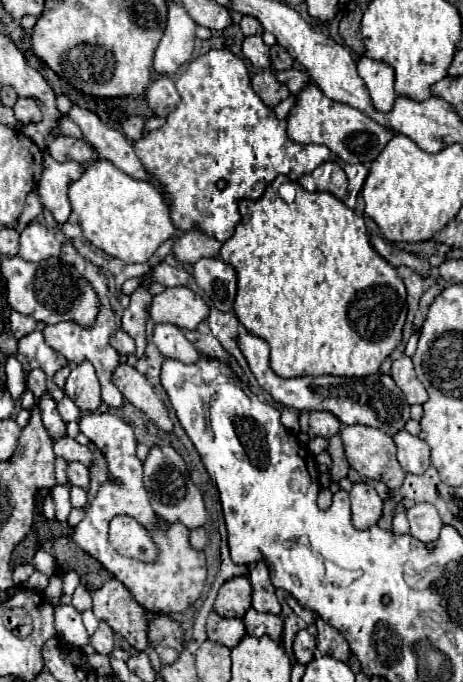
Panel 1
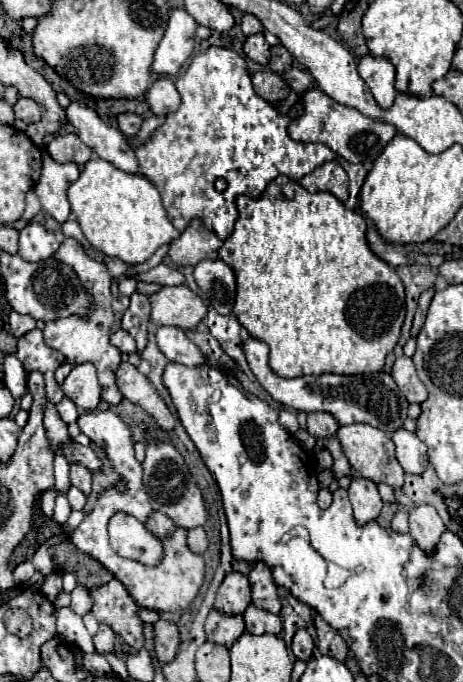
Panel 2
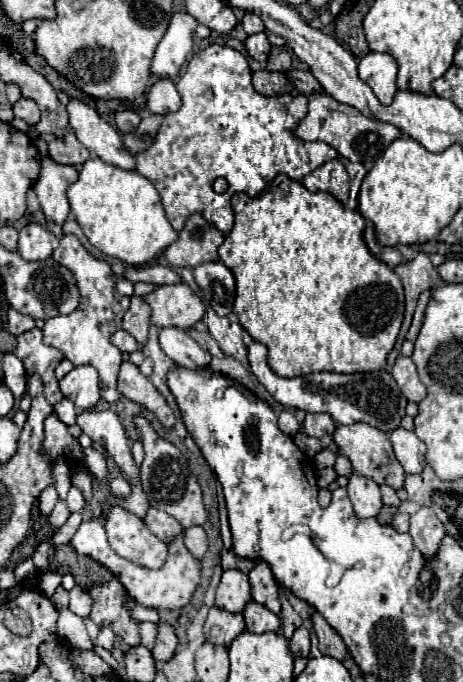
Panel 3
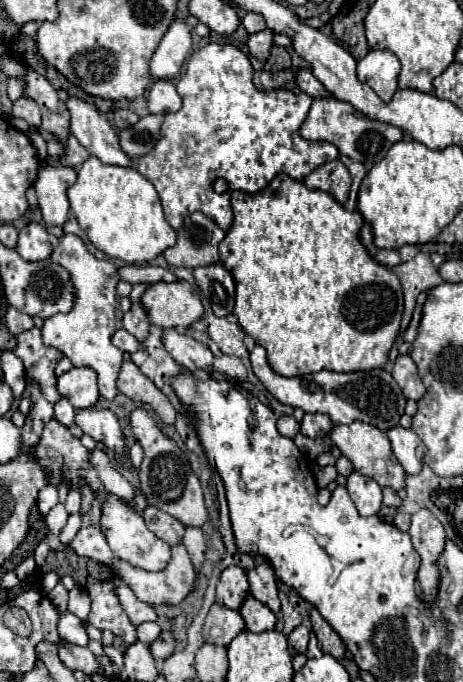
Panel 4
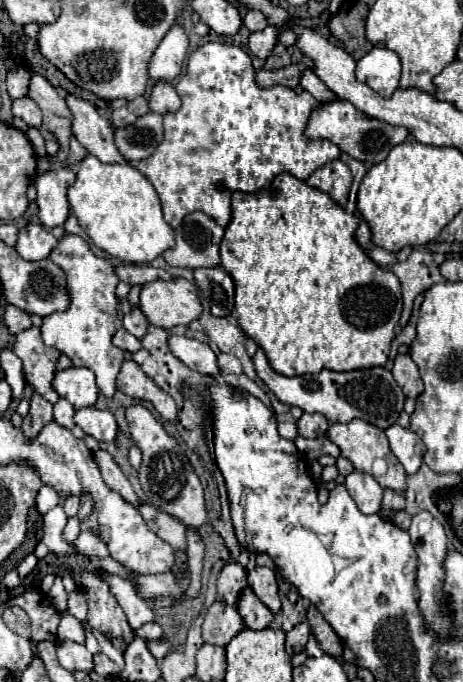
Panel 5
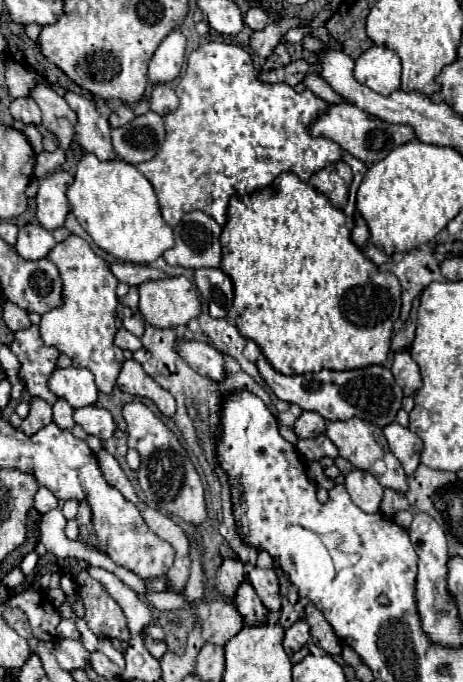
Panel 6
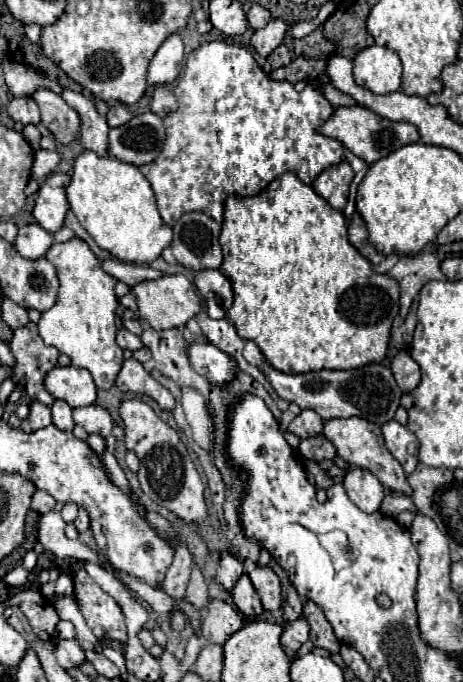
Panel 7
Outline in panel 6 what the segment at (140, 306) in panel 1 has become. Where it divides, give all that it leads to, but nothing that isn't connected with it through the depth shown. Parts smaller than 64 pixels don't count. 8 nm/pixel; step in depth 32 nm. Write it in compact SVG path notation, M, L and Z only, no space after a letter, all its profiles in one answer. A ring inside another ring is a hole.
M134 314L130 318L124 318L124 328L130 330L134 336L142 336L144 334L144 322L140 314Z

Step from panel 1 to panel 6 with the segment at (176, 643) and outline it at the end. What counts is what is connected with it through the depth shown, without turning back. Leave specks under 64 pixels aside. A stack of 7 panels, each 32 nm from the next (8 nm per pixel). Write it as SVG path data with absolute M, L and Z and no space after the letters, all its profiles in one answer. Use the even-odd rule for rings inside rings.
M142 634L142 638L144 638L144 642L146 642L148 652L150 652L154 658L162 658L162 656L164 656L164 652L166 652L166 644L164 644L164 642L156 642L156 640L152 640L152 638L146 636L146 634Z

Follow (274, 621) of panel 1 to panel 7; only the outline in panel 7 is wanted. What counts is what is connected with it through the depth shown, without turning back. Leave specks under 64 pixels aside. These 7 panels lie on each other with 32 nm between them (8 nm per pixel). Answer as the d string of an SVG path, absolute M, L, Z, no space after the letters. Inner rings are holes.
M242 574L240 580L234 584L234 588L232 588L232 600L238 606L238 610L244 616L248 616L248 618L254 618L254 616L258 616L258 614L264 612L262 602L260 602L256 590L252 588L252 582L250 582L248 574Z

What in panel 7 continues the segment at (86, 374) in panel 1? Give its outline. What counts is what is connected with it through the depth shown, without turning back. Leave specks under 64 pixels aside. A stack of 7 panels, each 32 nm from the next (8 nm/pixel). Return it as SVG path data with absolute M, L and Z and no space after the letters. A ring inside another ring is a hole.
M56 366L44 378L44 388L48 388L54 398L68 402L72 408L90 406L96 400L96 386L92 374L84 368Z

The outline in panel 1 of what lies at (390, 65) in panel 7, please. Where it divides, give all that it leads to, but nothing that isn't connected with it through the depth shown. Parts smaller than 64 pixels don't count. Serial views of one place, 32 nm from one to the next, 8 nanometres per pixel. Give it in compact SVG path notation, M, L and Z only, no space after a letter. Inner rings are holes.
M362 56L358 62L358 74L366 82L374 106L392 106L396 100L394 92L394 70L382 60Z

